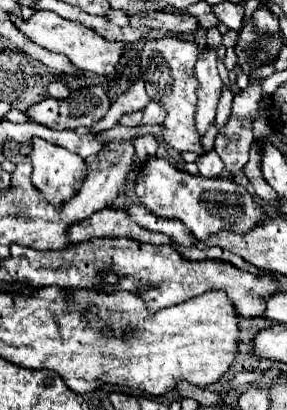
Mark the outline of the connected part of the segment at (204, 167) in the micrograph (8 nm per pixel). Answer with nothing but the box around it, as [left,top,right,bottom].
[195,151,225,177]

